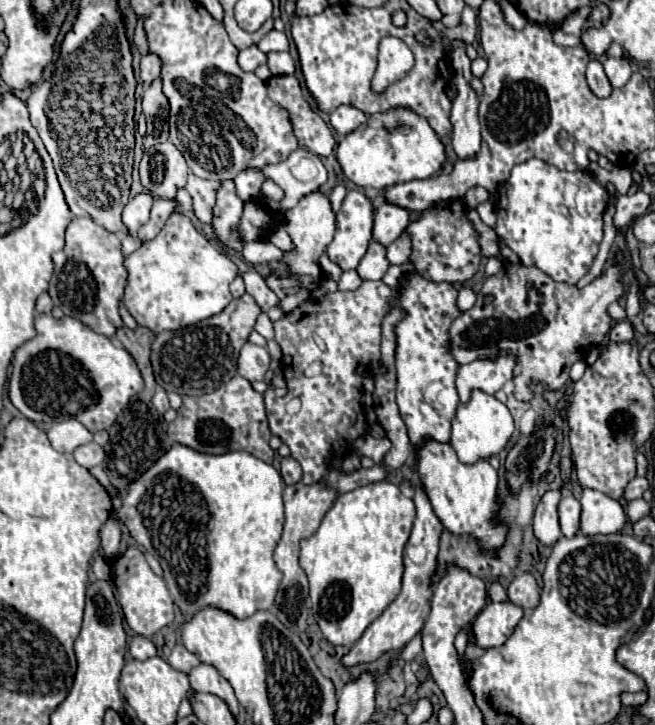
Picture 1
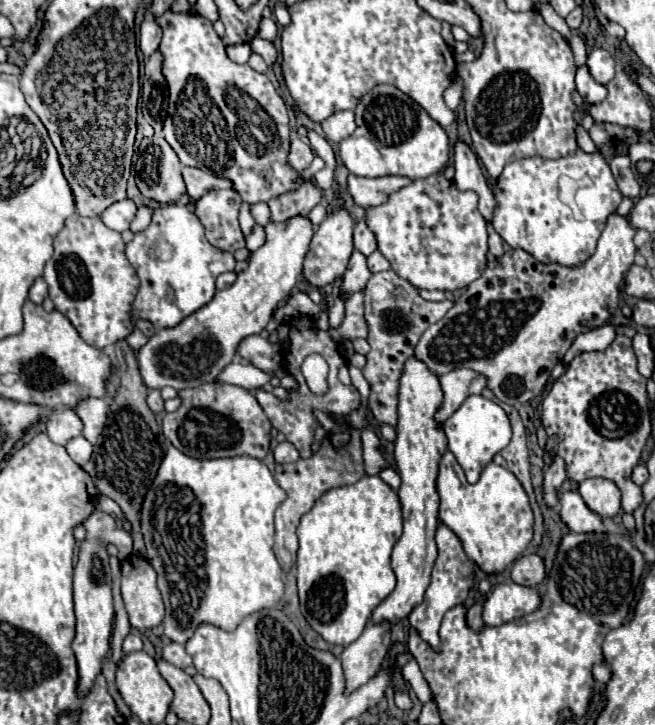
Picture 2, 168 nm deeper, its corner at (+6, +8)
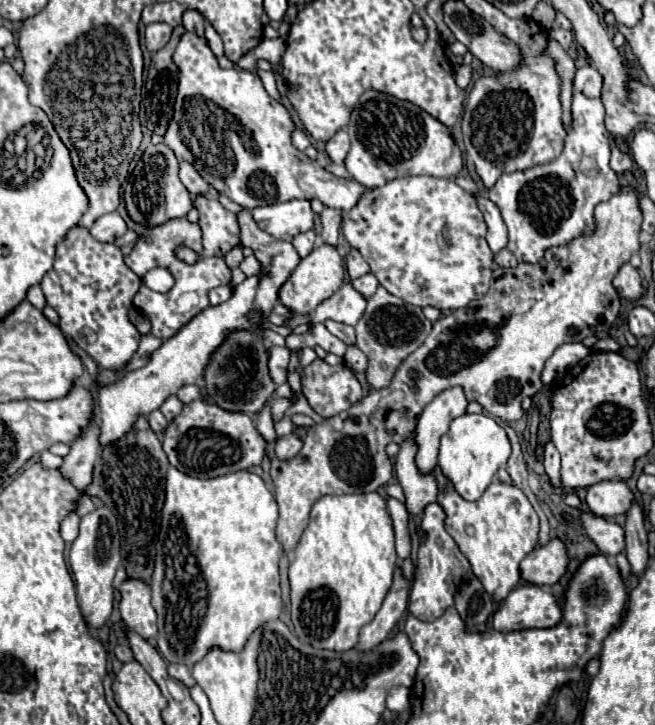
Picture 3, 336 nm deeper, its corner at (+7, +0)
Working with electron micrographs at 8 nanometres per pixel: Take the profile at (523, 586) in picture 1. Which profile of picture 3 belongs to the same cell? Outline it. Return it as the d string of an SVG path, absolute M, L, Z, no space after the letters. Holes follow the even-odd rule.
M551 540L547 546L537 546L521 562L521 578L535 586L555 584L567 568L567 550L561 540Z

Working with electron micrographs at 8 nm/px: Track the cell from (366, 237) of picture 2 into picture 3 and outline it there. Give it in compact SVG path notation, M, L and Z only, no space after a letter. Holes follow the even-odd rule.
M355 250L349 252L349 256L345 258L345 264L347 264L347 272L351 278L359 278L369 272L369 264L363 260L361 252L355 252Z

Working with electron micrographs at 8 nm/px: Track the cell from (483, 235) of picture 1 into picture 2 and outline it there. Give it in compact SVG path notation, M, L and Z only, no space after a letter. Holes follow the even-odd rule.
M488 224L488 246L490 246L490 252L494 254L494 256L502 256L504 252L508 252L510 248L508 248L508 244L504 244L504 240L500 238L500 236L496 236L496 230Z

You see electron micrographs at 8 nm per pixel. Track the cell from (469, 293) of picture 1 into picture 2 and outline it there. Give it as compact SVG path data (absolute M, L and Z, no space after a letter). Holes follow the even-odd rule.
M386 270L372 274L364 290L364 318L368 324L368 344L370 352L366 354L368 362L364 366L364 378L370 384L368 406L370 414L382 422L396 426L396 402L398 402L398 382L404 372L404 362L414 354L414 346L426 328L438 322L448 308L452 308L450 300L442 302L426 302L412 284L400 280L396 272Z

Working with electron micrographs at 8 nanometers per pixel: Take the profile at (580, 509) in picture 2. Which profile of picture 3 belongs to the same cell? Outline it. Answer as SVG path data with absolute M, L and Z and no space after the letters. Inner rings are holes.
M581 510L579 522L581 522L587 538L593 540L603 554L617 556L619 552L623 552L625 536L623 536L623 528L619 524L599 518L597 514L593 514L589 510Z

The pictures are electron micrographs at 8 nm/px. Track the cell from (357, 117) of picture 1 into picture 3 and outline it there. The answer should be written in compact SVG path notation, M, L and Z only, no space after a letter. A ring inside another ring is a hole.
M339 130L329 142L327 142L327 154L335 164L343 164L349 150L349 134L347 130Z

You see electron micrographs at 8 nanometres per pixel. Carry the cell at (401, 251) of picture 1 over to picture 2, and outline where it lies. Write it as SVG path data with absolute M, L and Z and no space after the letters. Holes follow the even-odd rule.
M376 250L372 256L368 256L368 268L370 268L370 272L382 272L382 270L388 270L390 268L390 264L388 264L388 260L384 260L384 256L380 256L380 252Z

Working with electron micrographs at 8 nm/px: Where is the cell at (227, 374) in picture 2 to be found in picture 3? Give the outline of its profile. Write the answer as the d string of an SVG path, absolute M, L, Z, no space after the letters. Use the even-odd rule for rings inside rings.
M193 384L193 386L183 386L183 388L177 392L177 398L179 398L183 404L189 404L189 402L201 398L201 394L203 394L203 388L197 386L197 384Z

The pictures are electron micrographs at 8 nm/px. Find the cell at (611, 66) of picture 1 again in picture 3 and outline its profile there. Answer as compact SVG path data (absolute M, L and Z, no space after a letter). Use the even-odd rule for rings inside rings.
M585 64L575 74L575 90L581 90L589 98L599 98L603 88L603 76L599 76L599 70L591 64Z

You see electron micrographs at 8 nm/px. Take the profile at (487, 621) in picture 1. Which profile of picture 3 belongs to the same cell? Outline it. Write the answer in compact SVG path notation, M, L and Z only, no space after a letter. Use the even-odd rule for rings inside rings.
M523 584L517 586L493 612L491 622L499 632L525 628L551 628L561 620L557 600L543 588Z

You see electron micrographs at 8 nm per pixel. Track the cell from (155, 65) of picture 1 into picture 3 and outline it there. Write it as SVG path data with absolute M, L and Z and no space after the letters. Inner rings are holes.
M157 22L157 24L149 24L147 28L145 28L145 48L153 54L153 52L157 52L159 48L163 48L167 42L169 42L169 38L171 38L171 26L169 24L161 24L161 22Z

